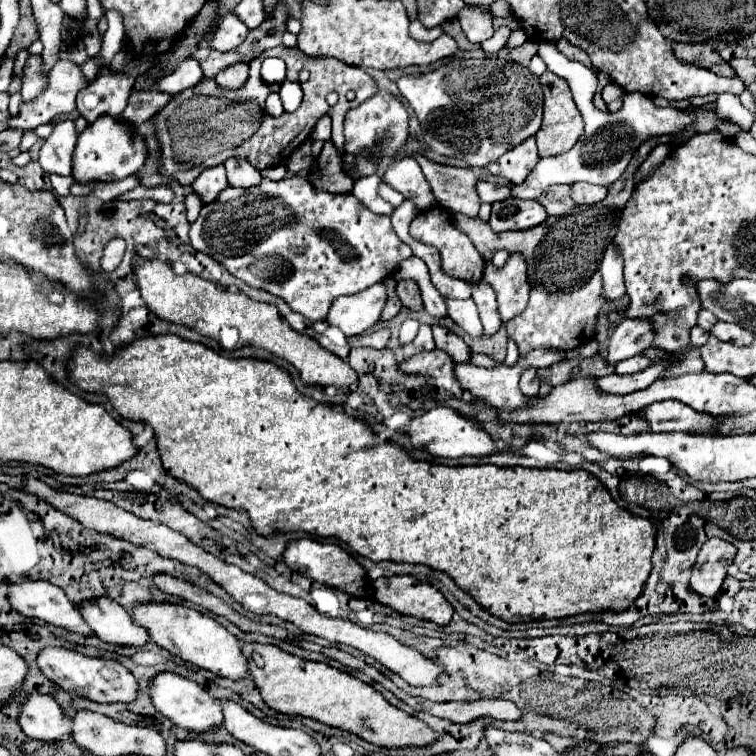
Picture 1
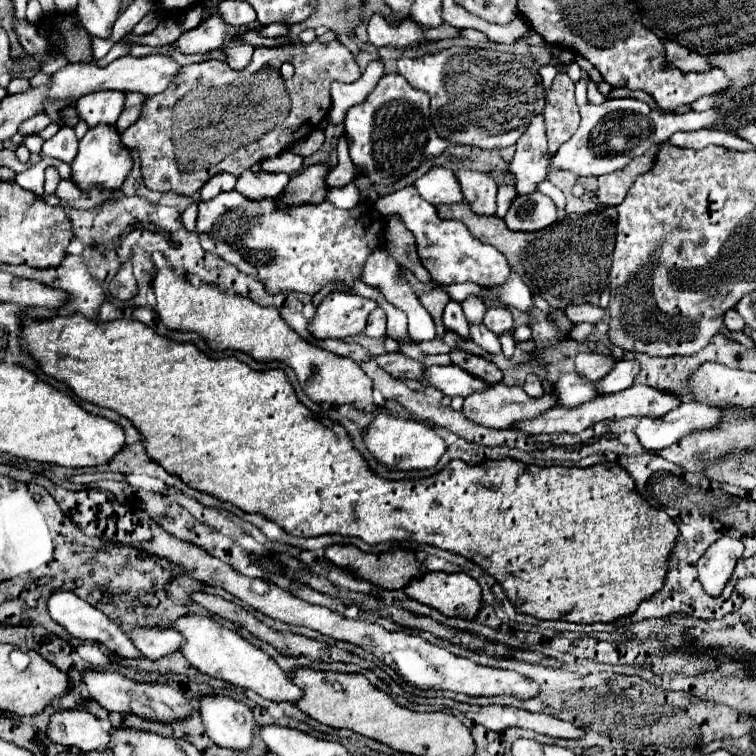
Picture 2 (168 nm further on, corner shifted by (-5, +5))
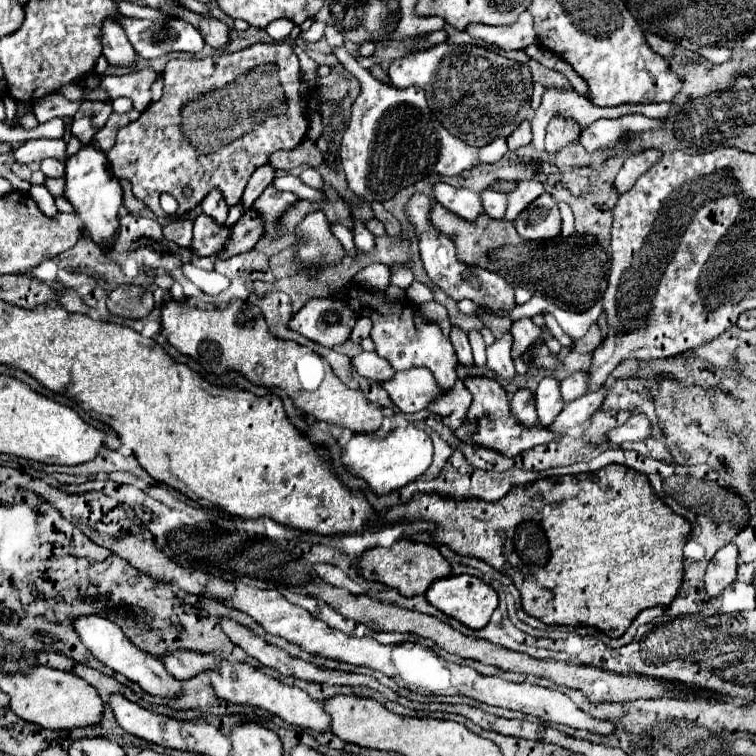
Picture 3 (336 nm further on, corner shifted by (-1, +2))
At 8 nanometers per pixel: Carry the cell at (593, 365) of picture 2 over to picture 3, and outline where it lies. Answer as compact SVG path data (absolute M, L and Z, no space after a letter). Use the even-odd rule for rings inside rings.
M584 371L572 373L570 377L560 381L560 389L562 389L564 401L574 401L588 391L588 375Z

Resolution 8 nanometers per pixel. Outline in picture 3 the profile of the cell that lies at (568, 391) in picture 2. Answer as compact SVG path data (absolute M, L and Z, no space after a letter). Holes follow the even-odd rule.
M544 377L534 391L536 395L536 407L538 407L538 423L542 427L548 427L558 413L566 407L566 401L560 395L560 383L554 377Z

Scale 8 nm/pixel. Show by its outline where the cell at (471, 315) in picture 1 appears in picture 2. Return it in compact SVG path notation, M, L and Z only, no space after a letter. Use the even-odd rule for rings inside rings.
M484 324L480 326L470 326L470 338L480 346L484 348L488 354L500 354L500 340L494 332L490 332Z

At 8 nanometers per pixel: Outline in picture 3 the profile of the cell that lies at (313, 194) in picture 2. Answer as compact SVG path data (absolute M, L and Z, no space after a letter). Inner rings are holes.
M248 209L238 223L234 225L234 231L230 235L230 243L226 243L226 255L238 255L238 253L246 253L250 251L256 241L262 237L264 233L264 219L256 209Z

